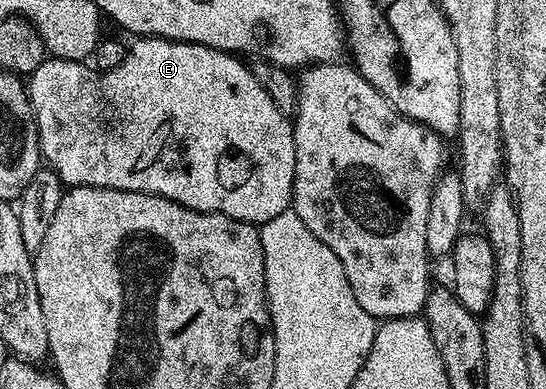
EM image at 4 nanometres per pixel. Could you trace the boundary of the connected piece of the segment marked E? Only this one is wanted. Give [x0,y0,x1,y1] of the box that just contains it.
[28,37,296,227]

